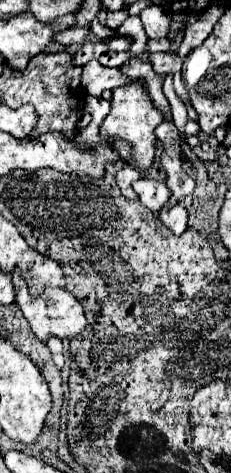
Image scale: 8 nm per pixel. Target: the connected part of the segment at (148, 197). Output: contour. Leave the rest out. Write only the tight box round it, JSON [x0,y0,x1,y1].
[134,179,170,213]

